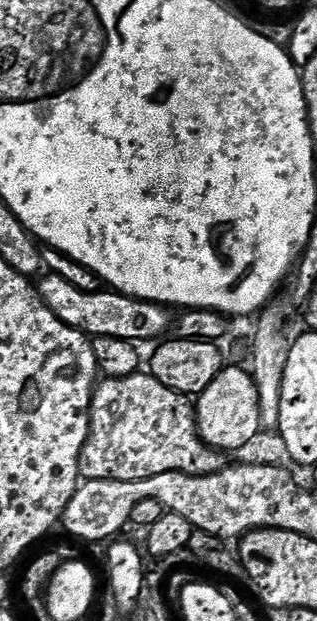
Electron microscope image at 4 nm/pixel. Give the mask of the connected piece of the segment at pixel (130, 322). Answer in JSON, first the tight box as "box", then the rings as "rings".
{"box":[37,272,172,343],"rings":[[[50,272],[44,273],[39,280],[40,282],[37,282],[39,296],[43,303],[51,309],[53,316],[69,324],[69,328],[79,330],[92,339],[115,337],[117,340],[134,343],[138,340],[137,338],[140,338],[141,341],[147,342],[150,338],[162,339],[166,335],[163,333],[172,329],[172,311],[166,306],[160,306],[157,302],[131,298],[128,294],[120,294],[110,288],[85,292],[74,287],[69,280]]]}

